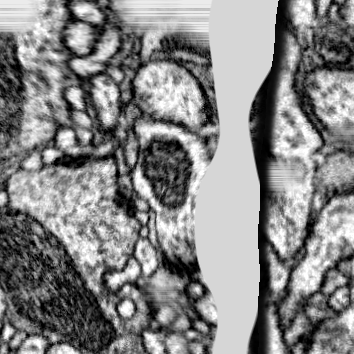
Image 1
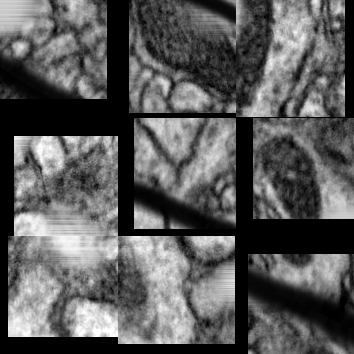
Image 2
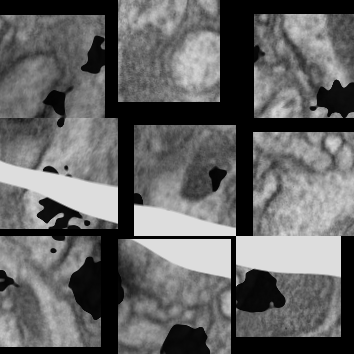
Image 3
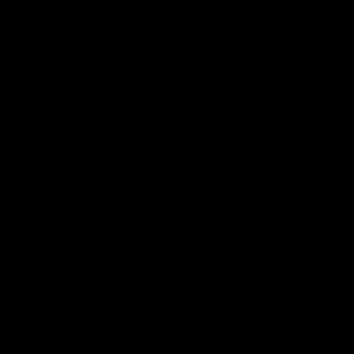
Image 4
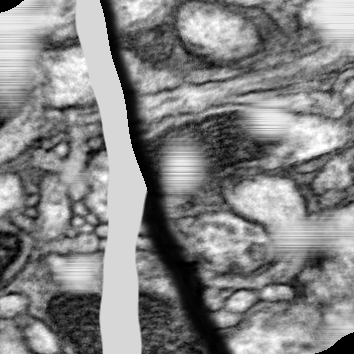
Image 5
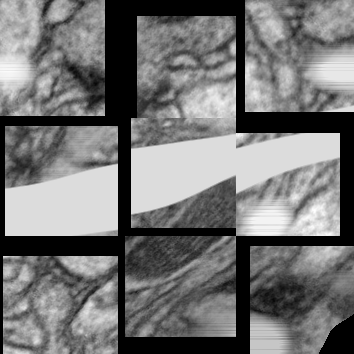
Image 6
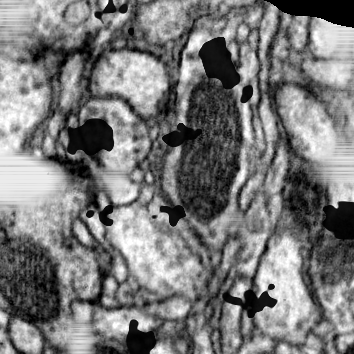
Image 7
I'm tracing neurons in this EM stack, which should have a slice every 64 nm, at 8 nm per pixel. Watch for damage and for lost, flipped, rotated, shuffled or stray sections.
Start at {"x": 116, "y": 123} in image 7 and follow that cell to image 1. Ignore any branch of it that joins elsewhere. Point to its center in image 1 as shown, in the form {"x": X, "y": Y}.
{"x": 107, "y": 108}

